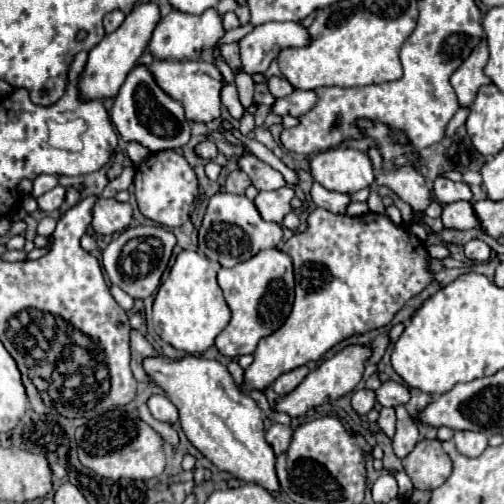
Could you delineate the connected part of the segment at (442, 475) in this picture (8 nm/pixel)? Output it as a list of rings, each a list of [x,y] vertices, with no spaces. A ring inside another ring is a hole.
[[[438,439],[420,441],[404,459],[404,471],[416,489],[436,489],[452,473],[452,459],[444,453]]]

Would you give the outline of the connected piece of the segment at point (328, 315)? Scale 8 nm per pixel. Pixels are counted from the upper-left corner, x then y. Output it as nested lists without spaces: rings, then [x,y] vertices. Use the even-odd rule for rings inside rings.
[[[318,207],[308,217],[308,229],[304,233],[294,233],[284,243],[282,251],[288,253],[294,263],[294,305],[284,325],[258,343],[254,351],[254,363],[244,371],[244,383],[240,385],[242,391],[246,391],[248,387],[252,389],[252,385],[254,389],[262,391],[270,387],[280,375],[300,365],[306,365],[308,361],[318,361],[328,349],[338,345],[342,339],[354,333],[364,333],[388,325],[392,317],[434,279],[434,275],[428,271],[430,257],[424,249],[424,243],[418,237],[412,237],[410,233],[398,229],[386,215],[380,213],[348,217]]]

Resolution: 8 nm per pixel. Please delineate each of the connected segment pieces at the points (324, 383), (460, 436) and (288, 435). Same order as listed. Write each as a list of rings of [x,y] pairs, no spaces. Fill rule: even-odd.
[[[348,345],[344,349],[340,349],[334,357],[322,361],[322,365],[312,371],[292,393],[288,393],[286,397],[282,397],[276,403],[276,411],[288,413],[290,417],[300,417],[304,415],[308,409],[328,403],[328,401],[336,401],[346,393],[352,393],[354,387],[360,383],[362,375],[364,375],[364,367],[372,357],[372,347],[370,345]]]
[[[456,431],[454,443],[462,455],[478,457],[488,447],[488,437],[484,433],[476,433],[476,431]]]
[[[272,423],[270,429],[266,431],[266,441],[272,445],[276,455],[284,453],[290,447],[290,441],[292,441],[292,427],[280,425],[280,423]]]

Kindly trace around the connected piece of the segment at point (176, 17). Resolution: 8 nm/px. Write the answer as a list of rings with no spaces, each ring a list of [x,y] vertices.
[[[172,9],[156,25],[148,49],[158,59],[168,59],[170,57],[174,61],[182,61],[182,59],[194,57],[196,53],[200,53],[204,49],[212,49],[224,37],[224,33],[226,31],[222,27],[222,15],[218,15],[216,9],[206,9],[202,15],[190,15],[190,13],[182,13],[182,11]]]

